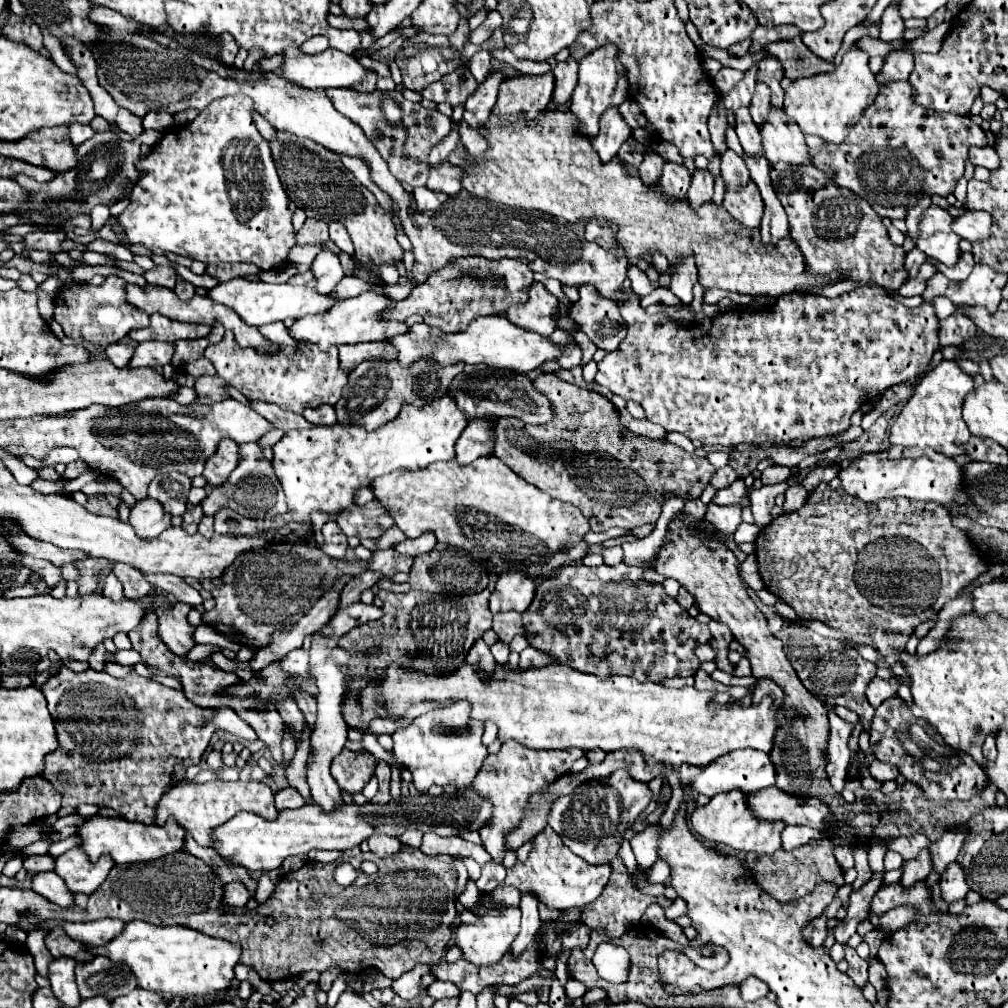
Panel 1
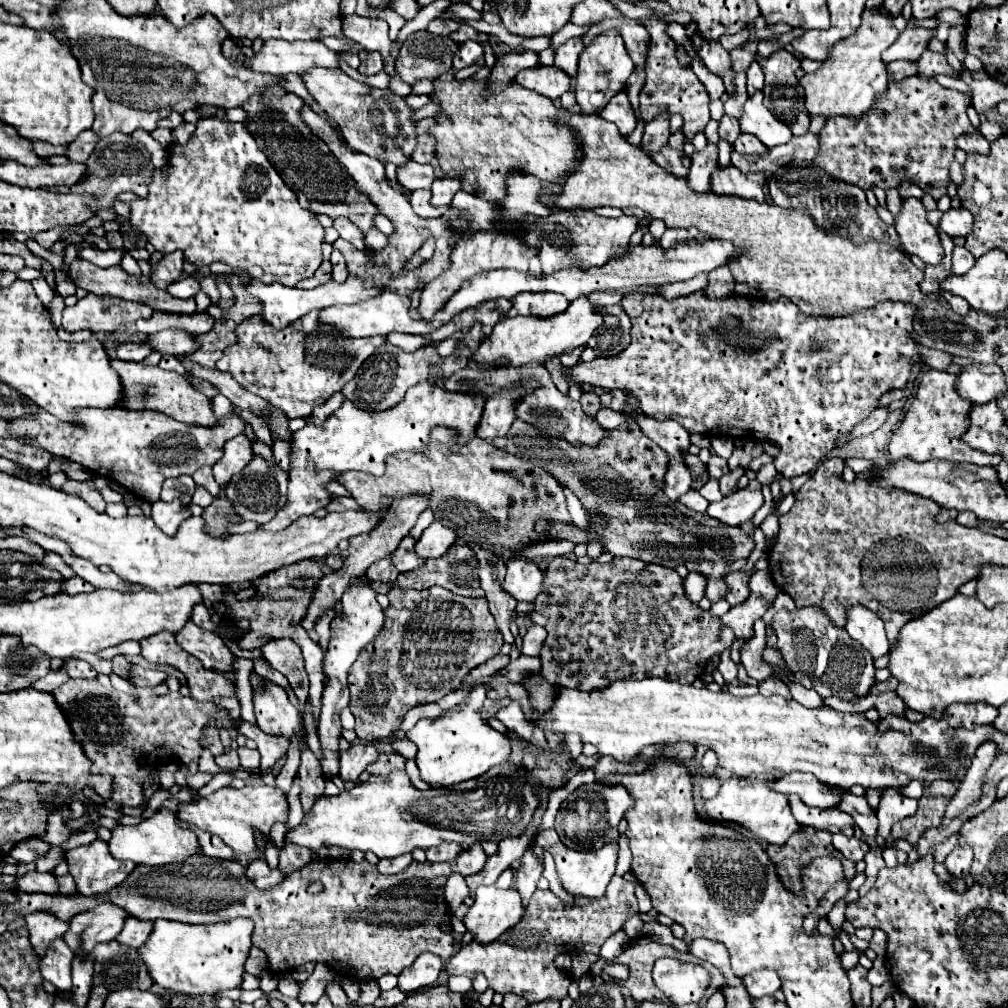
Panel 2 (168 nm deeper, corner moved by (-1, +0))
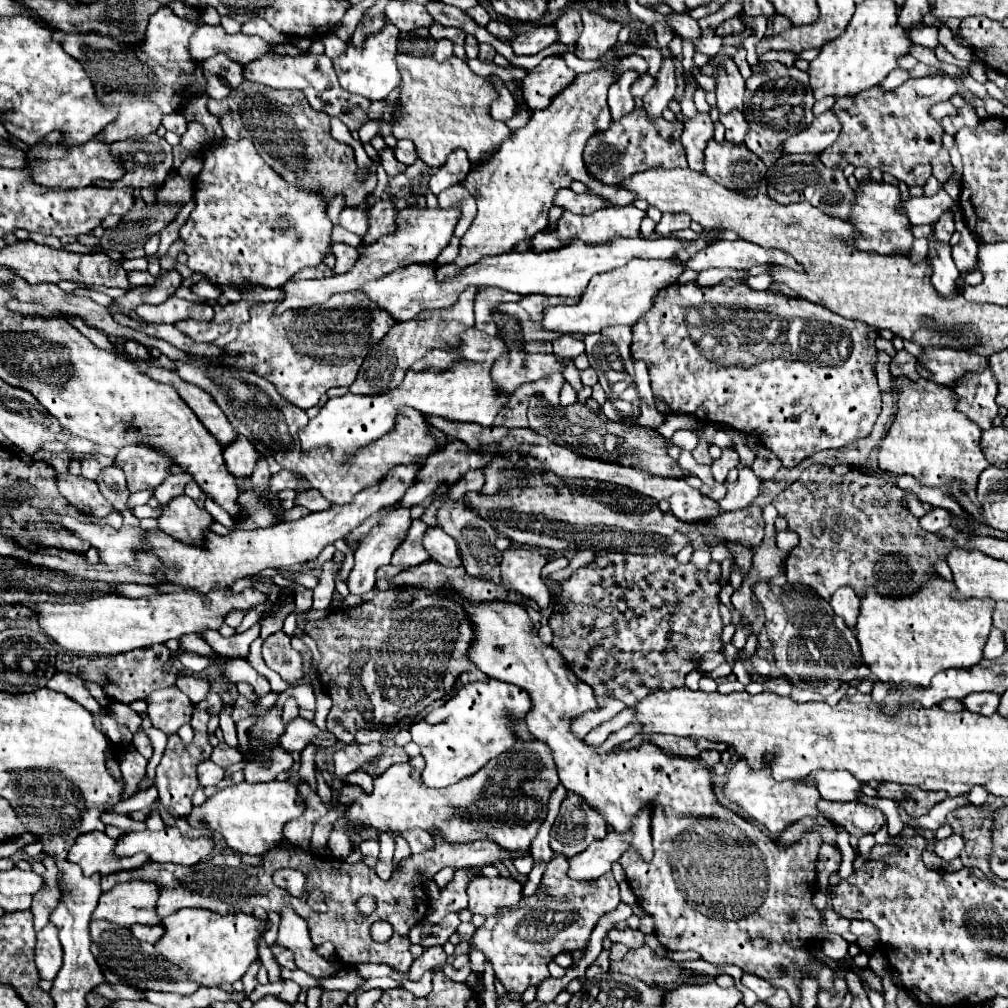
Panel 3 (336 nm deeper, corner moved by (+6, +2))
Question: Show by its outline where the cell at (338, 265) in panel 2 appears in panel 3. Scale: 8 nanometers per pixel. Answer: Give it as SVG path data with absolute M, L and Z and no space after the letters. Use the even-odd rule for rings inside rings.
M334 244L332 246L332 250L336 260L333 273L336 275L346 273L348 270L350 270L359 257L357 248L347 244ZM343 263L345 263L345 265L343 265Z

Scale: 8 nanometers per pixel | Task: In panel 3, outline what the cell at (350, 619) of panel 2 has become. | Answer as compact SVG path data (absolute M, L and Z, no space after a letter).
M397 507L393 511L389 511L381 521L379 525L375 525L369 535L359 543L357 551L355 551L355 567L347 579L347 585L349 585L349 591L355 593L355 595L363 595L367 591L373 591L375 589L375 581L377 581L377 569L383 567L383 565L389 565L391 563L391 557L393 553L397 551L397 547L403 543L403 539L407 537L409 533L409 527L411 527L411 517L409 517L409 509L407 507Z

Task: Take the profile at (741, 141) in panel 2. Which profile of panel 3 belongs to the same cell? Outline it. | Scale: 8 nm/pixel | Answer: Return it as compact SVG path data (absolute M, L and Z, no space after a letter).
M731 111L727 115L721 115L719 121L725 125L725 139L733 141L733 143L743 143L743 137L749 131L749 125L745 123L743 115L739 115L739 111Z

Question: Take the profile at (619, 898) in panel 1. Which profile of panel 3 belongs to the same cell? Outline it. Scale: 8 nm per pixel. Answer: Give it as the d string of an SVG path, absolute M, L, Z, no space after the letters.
M557 855L553 859L557 859L557 863L551 861L547 865L535 895L523 897L511 907L501 907L497 915L487 917L485 925L479 927L473 937L473 947L481 949L493 963L495 977L513 999L521 997L527 985L539 985L547 979L549 959L561 951L577 951L583 947L599 917L619 905L619 885L611 871L595 881L577 881L567 875L567 857Z

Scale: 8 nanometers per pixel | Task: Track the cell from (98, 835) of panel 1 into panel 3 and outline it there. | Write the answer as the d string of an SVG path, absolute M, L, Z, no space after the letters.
M165 827L163 831L133 831L119 839L117 855L135 855L139 851L151 855L151 861L157 863L179 863L195 865L207 859L215 843L211 837L187 839L175 827Z

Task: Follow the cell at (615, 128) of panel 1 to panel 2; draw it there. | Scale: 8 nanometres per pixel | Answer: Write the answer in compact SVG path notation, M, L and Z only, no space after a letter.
M618 93L616 97L612 97L612 101L602 109L600 117L606 119L606 121L616 123L620 135L624 135L624 137L630 135L636 127L636 117L634 117L634 111L630 107L630 101L628 101L626 93Z

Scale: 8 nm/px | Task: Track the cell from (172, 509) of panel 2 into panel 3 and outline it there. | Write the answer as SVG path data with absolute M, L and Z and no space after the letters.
M179 495L165 505L157 523L159 529L173 539L191 547L201 547L201 543L205 543L205 535L211 531L209 527L213 517L205 509L197 507L191 497Z

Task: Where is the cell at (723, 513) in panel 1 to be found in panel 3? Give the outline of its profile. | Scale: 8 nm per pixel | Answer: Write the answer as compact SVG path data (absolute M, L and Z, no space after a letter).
M745 467L739 471L739 479L727 485L727 495L719 503L725 511L743 509L753 503L753 499L759 495L759 489L761 489L761 477L757 477L749 467Z

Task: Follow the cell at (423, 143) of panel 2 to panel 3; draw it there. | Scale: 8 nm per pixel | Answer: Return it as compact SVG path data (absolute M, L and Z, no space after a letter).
M401 139L401 141L397 141L397 145L395 145L393 151L395 151L395 159L401 161L403 165L413 165L413 161L417 159L413 141L409 141L409 139Z

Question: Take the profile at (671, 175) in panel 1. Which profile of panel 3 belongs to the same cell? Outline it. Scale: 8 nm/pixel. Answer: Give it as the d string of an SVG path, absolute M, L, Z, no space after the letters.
M635 107L629 115L613 121L607 131L597 131L585 145L583 161L587 173L603 185L621 185L623 179L649 171L649 169L675 169L687 167L685 149L681 147L681 121L665 121L663 117L653 119L643 107Z

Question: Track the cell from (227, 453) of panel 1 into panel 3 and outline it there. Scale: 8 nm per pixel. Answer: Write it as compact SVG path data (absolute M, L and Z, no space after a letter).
M239 437L237 443L231 443L225 447L223 457L225 457L229 471L235 477L249 477L253 475L255 465L261 459L261 453L245 437Z

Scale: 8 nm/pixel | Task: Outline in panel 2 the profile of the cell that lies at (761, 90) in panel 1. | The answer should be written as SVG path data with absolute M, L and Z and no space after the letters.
M752 63L748 69L748 95L754 95L756 91L764 89L764 75L758 63Z

